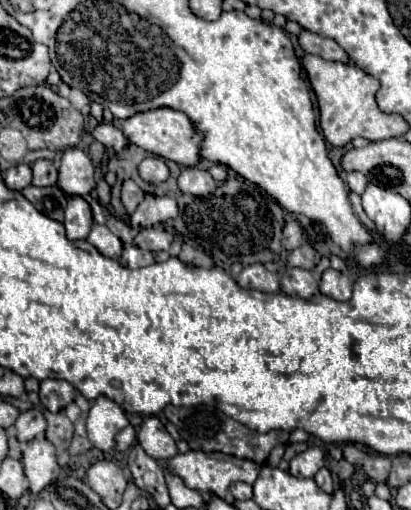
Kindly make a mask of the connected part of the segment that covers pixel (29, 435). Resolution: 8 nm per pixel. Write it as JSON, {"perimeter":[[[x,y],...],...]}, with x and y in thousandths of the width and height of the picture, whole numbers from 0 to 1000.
{"perimeter":[[[78,800],[78,804],[49,808],[49,820],[39,824],[39,843],[44,843],[44,863],[68,867],[112,843],[112,824],[92,804]]]}

